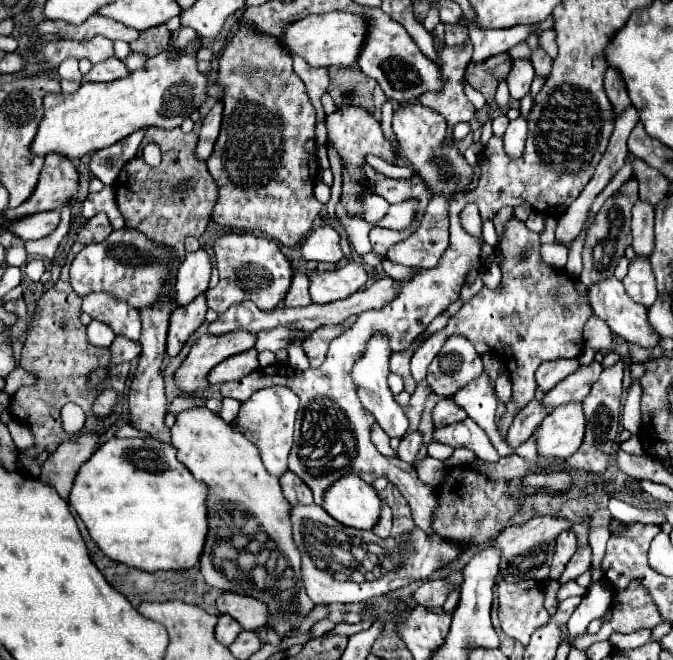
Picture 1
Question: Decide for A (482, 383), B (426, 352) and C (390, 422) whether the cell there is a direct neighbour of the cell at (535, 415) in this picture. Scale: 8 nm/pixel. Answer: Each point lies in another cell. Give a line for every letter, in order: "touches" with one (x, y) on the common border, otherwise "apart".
A: touches (508, 445)
B: touches (526, 403)
C: apart

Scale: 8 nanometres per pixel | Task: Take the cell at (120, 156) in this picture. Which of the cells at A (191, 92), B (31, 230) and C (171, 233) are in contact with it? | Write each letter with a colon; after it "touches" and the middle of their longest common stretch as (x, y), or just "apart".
A: touches (117, 140)
B: apart
C: touches (131, 158)

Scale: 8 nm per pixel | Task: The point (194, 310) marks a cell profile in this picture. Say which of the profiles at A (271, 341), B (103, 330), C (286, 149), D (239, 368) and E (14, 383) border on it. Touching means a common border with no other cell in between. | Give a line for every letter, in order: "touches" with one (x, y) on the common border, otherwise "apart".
A: apart
B: apart
C: apart
D: apart
E: apart

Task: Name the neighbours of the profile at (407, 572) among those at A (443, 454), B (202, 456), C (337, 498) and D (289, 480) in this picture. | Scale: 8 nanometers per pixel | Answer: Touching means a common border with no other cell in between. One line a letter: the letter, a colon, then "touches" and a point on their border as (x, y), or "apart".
A: apart
B: touches (299, 557)
C: touches (341, 522)
D: touches (302, 504)

